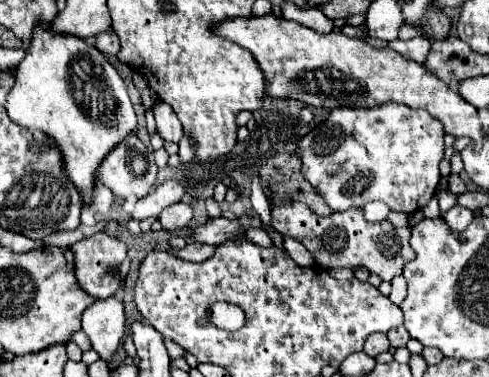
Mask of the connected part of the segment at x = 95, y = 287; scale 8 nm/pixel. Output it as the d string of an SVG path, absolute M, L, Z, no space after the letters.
M99 232L99 234L93 234L93 236L81 240L81 242L75 242L71 246L71 250L75 254L75 278L87 294L93 294L95 298L107 298L119 290L119 286L121 286L119 266L127 256L125 244L119 238Z

